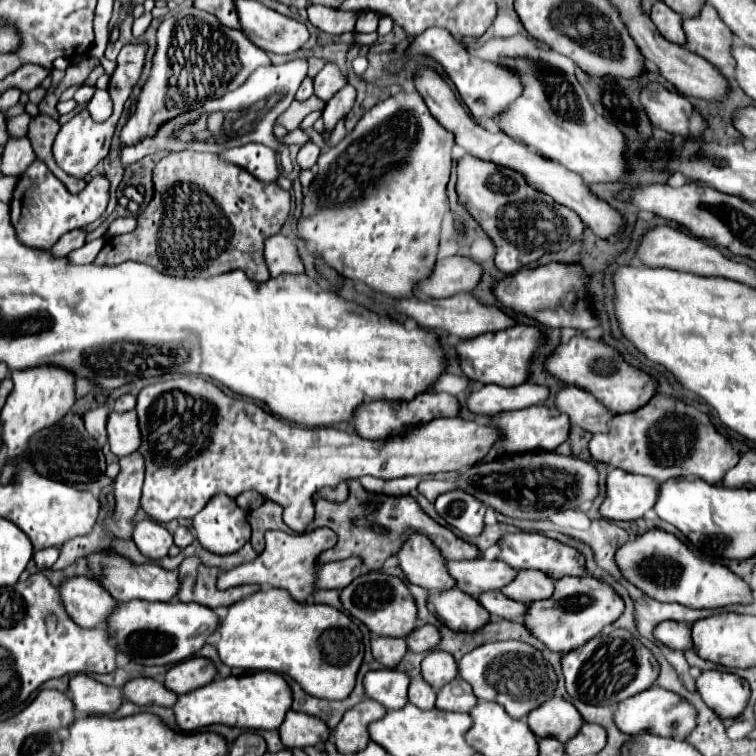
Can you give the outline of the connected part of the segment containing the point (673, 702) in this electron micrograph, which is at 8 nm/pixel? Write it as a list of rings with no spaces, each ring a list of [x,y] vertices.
[[[650,687],[648,691],[642,691],[640,695],[622,701],[614,713],[614,723],[626,735],[654,733],[660,737],[686,739],[688,733],[696,727],[696,711],[688,707],[688,703],[680,699],[676,693],[670,693],[662,687]]]

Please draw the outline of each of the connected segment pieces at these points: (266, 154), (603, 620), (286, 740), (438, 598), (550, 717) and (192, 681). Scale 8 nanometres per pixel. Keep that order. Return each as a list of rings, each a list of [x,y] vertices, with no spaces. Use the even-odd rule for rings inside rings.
[[[248,143],[242,147],[232,147],[232,149],[222,149],[218,151],[218,157],[226,163],[234,163],[260,181],[274,181],[278,177],[278,161],[276,153],[270,147],[258,145],[258,143]]]
[[[590,575],[562,577],[556,579],[556,593],[552,593],[552,597],[538,599],[536,603],[526,603],[524,627],[550,651],[568,653],[596,637],[606,625],[612,625],[622,615],[622,611],[622,599],[602,581]]]
[[[296,711],[286,713],[286,719],[282,721],[278,733],[284,747],[288,749],[302,749],[308,745],[324,743],[328,739],[328,727],[320,719]]]
[[[458,587],[430,593],[426,607],[452,631],[476,631],[490,619],[482,605]]]
[[[562,697],[548,699],[548,703],[542,703],[534,711],[530,711],[526,715],[526,721],[536,737],[554,737],[562,743],[574,737],[584,723],[576,707]]]
[[[192,657],[188,661],[176,663],[164,677],[164,687],[182,695],[194,691],[216,677],[216,667],[204,657]]]

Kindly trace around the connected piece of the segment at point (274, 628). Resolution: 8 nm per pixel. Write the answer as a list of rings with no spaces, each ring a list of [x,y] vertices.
[[[260,589],[230,605],[228,613],[220,617],[216,631],[222,635],[222,639],[214,647],[222,663],[228,667],[290,675],[308,695],[316,695],[320,699],[346,699],[356,683],[356,673],[364,657],[360,629],[346,613],[322,603],[292,601],[290,595],[282,589]]]

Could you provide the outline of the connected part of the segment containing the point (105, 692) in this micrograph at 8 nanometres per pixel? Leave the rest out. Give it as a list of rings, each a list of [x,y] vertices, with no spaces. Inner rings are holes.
[[[74,675],[68,685],[74,707],[86,715],[110,715],[122,703],[122,691],[102,685],[88,675]]]

